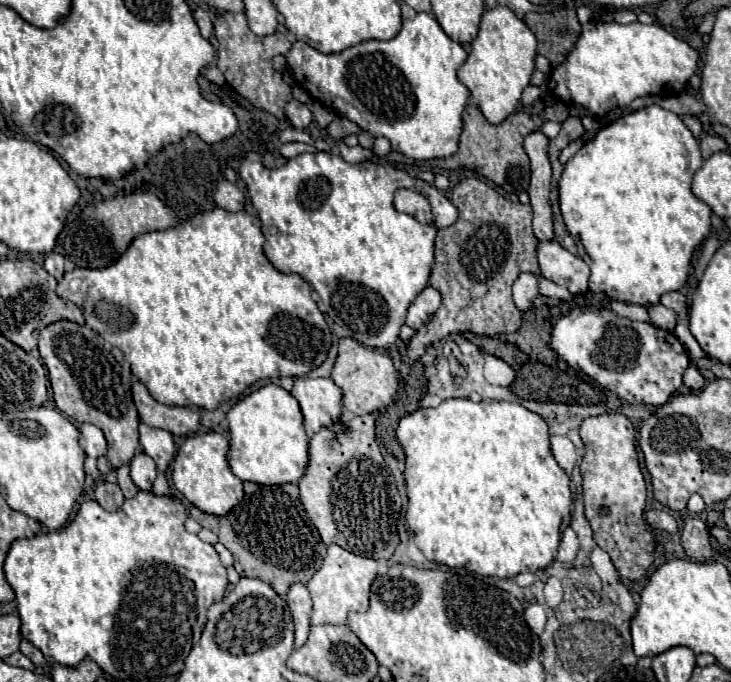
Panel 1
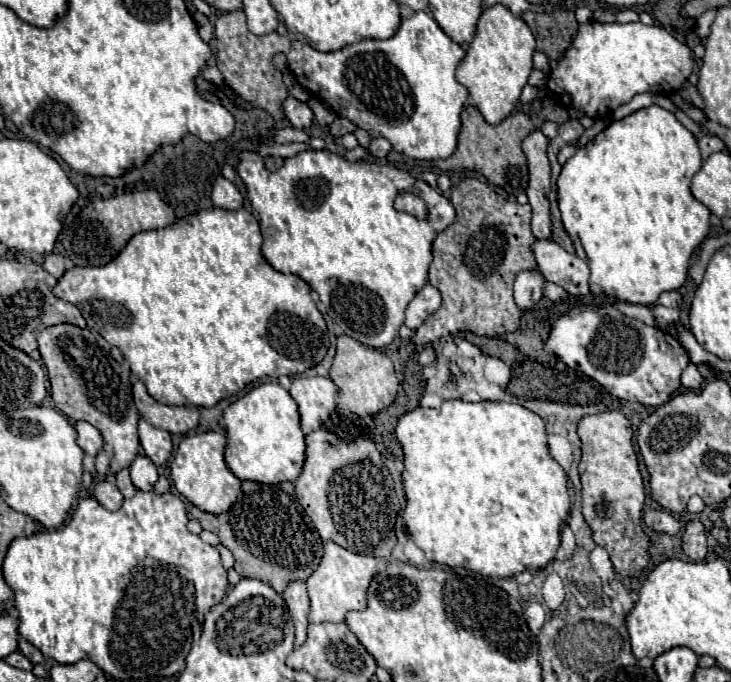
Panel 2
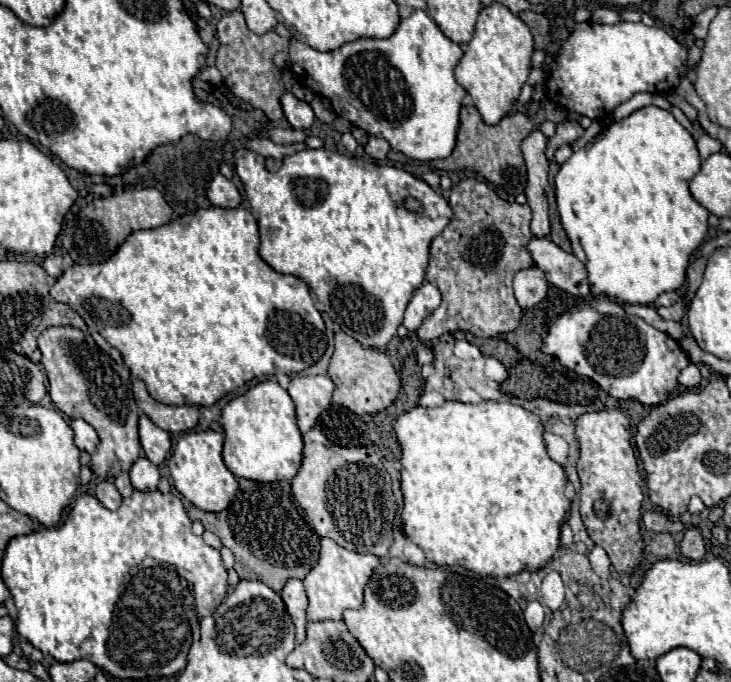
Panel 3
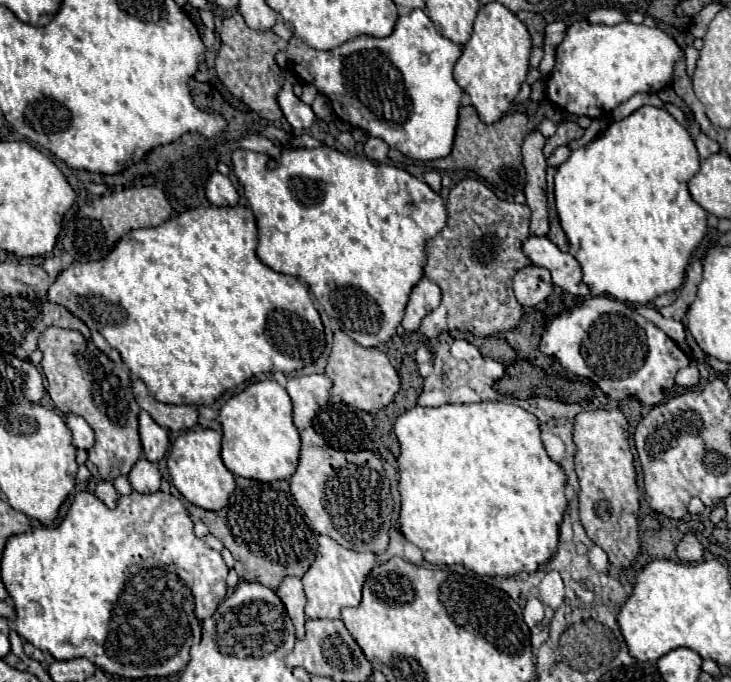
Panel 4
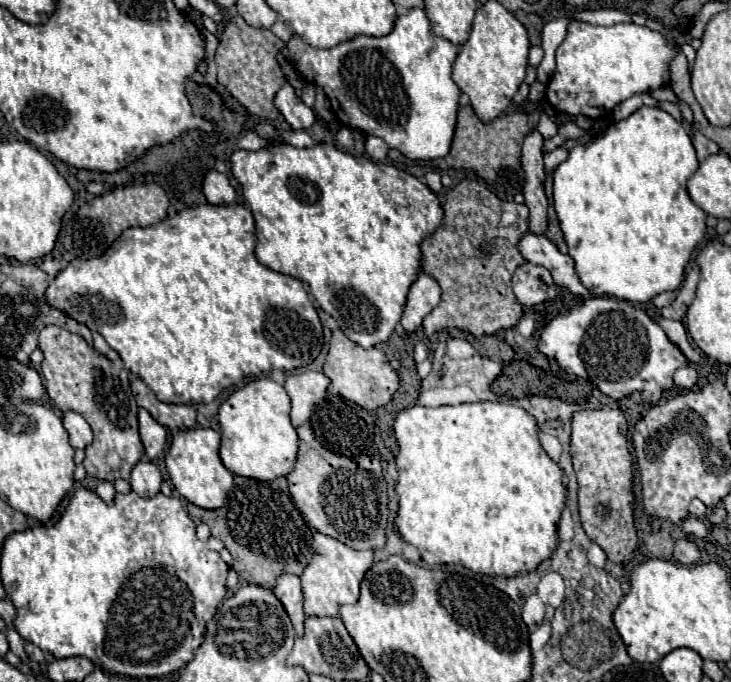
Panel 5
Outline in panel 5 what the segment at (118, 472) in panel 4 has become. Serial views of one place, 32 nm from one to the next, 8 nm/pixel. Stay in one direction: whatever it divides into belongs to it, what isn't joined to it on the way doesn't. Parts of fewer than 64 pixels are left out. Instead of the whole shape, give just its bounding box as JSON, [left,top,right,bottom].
[38,326,144,480]

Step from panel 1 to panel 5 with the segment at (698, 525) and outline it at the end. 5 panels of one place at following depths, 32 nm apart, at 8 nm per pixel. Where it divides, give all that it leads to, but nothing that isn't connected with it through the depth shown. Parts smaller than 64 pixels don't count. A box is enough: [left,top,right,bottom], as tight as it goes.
[678,538,700,562]

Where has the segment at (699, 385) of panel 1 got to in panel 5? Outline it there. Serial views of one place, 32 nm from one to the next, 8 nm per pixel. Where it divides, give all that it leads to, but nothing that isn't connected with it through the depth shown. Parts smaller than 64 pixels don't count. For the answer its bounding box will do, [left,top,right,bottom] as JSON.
[674,364,698,388]

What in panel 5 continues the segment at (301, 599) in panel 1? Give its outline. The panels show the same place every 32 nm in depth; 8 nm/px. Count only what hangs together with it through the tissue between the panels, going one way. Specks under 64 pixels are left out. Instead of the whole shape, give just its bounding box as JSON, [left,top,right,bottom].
[272,574,304,636]

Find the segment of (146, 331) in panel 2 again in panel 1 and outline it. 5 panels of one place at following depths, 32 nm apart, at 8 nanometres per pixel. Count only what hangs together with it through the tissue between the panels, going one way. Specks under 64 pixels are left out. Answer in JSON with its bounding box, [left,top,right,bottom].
[56,208,332,408]

